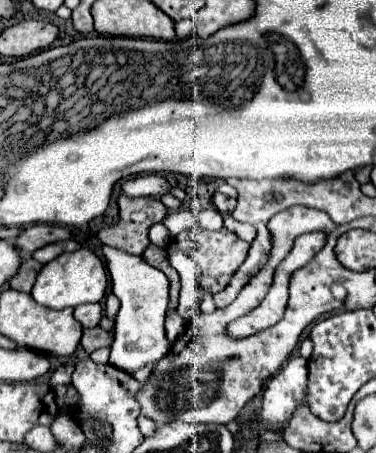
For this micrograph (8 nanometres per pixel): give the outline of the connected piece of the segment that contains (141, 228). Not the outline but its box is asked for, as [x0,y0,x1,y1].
[97,194,167,254]

